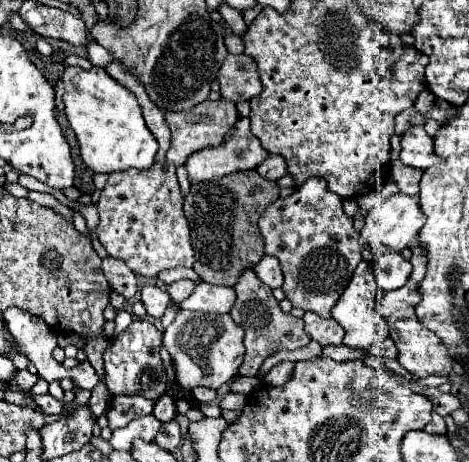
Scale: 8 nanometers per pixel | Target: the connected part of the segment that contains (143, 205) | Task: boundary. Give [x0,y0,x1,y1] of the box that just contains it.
[96,60,194,278]

